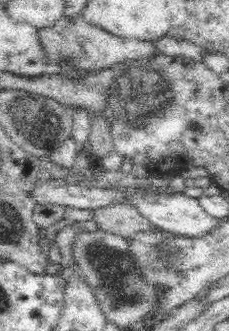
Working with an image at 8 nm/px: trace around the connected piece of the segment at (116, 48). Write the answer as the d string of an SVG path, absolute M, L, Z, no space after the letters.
M63 17L60 18L52 27L39 29L42 46L46 50L48 62L56 65L60 54L70 55L72 62L78 68L86 72L102 71L110 69L116 64L124 64L128 60L146 59L146 57L156 57L160 54L158 46L151 41L142 41L136 38L122 39L106 33L101 27L91 24L83 17L68 23Z

